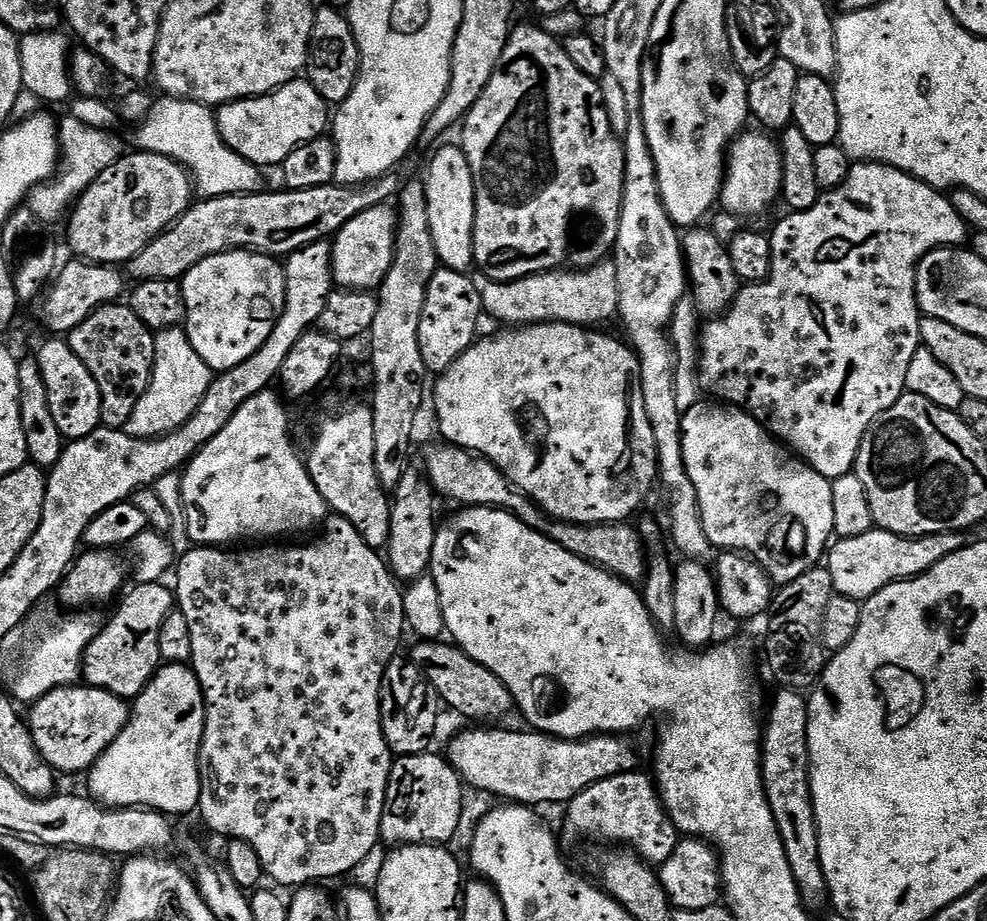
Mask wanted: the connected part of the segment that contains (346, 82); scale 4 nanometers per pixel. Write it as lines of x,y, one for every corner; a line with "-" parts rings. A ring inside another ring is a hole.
317,7
308,43
306,79
312,83
314,90
318,90
318,94
322,94
328,105
338,106
354,90
359,76
360,51
347,15
339,8

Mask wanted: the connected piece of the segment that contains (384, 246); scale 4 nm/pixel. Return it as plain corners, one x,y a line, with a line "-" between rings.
379,204
370,210
362,210
358,218
350,218
342,230
338,230
332,245
332,279
344,290
376,290
386,278
394,258
396,245
395,207

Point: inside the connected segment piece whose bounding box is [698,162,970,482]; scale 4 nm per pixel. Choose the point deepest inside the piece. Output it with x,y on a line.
814,352

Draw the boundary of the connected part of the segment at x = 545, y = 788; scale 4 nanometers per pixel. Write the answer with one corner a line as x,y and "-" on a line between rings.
472,726
469,732
460,732
448,744
446,759
460,775
461,781
469,789
489,792
492,796
501,796
501,801
516,806
537,806
536,804
567,805
586,786
602,782
611,776
623,772
635,772
641,767
640,752
628,734
597,734
586,736
582,740
563,740
560,736
548,736
545,732
503,732
500,726

